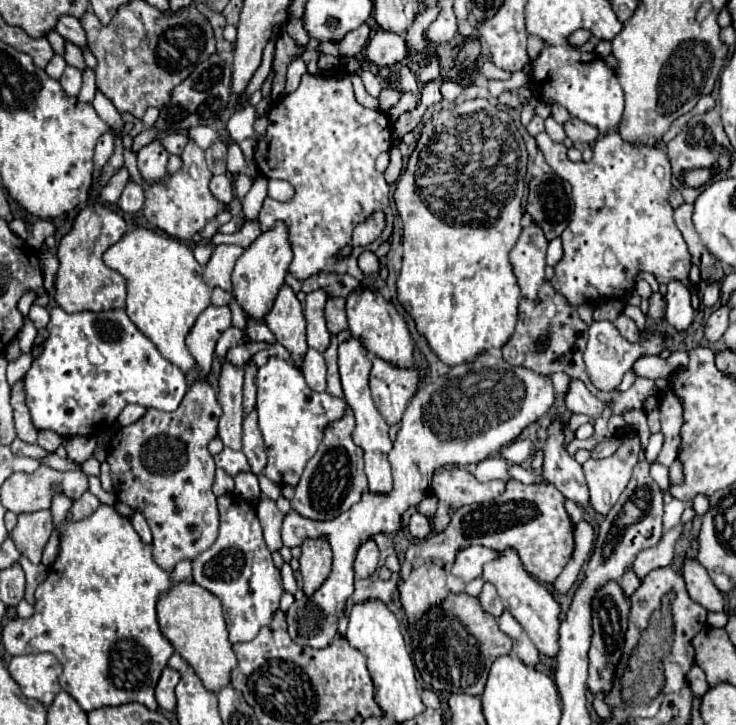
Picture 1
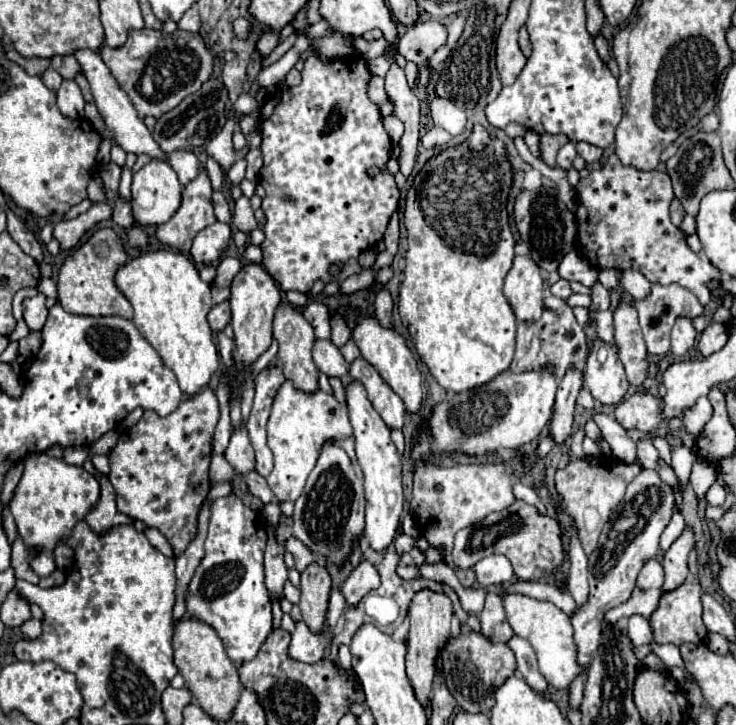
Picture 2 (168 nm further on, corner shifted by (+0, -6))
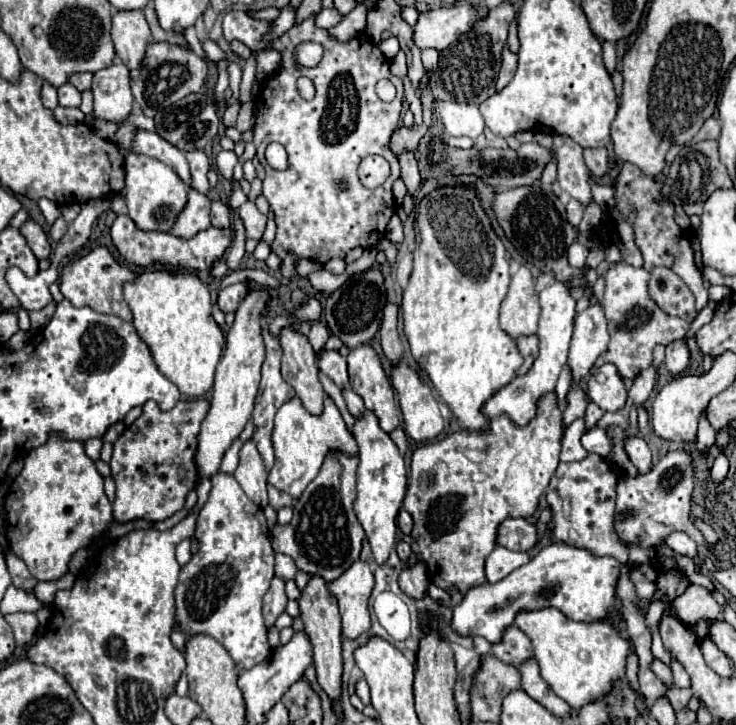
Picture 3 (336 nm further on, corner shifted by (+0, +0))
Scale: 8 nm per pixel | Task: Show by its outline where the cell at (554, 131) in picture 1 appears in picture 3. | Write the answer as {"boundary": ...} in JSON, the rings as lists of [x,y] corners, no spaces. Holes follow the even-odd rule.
{"boundary":[[[554,134],[554,154],[558,160],[558,184],[560,188],[582,202],[584,206],[592,204],[590,192],[590,172],[582,162],[582,148],[566,136]]]}

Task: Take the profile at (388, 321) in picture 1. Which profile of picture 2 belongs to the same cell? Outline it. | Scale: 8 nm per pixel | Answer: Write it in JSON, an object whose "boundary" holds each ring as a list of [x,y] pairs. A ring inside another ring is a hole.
{"boundary":[[[358,314],[358,322],[352,330],[352,340],[360,348],[362,358],[366,358],[380,372],[380,376],[388,382],[388,386],[402,398],[406,410],[418,412],[422,406],[422,400],[424,400],[422,376],[420,376],[418,364],[410,352],[410,348],[406,346],[406,340],[402,338],[402,334],[398,334],[394,328],[384,328],[376,316]]]}

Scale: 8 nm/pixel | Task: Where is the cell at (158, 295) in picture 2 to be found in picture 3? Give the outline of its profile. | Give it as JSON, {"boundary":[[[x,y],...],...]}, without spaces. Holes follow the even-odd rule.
{"boundary":[[[144,272],[124,286],[124,300],[134,314],[134,328],[150,348],[158,370],[188,398],[202,398],[214,384],[214,372],[224,350],[224,334],[212,318],[208,288],[196,274]]]}

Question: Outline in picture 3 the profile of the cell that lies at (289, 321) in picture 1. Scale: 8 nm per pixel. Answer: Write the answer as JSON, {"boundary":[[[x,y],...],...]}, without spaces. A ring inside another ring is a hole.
{"boundary":[[[286,328],[280,334],[280,344],[284,350],[282,376],[296,390],[296,396],[302,400],[304,408],[310,414],[320,416],[326,392],[318,380],[320,370],[316,366],[316,356],[308,338]]]}

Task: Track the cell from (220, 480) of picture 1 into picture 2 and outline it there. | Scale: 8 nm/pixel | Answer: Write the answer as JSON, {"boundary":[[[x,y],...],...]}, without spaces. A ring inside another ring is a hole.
{"boundary":[[[208,500],[198,516],[198,534],[186,548],[182,556],[176,558],[176,606],[174,606],[174,622],[180,620],[186,614],[186,590],[188,584],[194,576],[194,570],[198,568],[202,556],[204,556],[204,540],[206,540],[206,530],[208,530],[208,520],[210,520],[210,506],[212,500]]]}

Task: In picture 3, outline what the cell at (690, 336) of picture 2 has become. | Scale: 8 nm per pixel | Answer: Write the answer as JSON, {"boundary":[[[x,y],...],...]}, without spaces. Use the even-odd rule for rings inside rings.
{"boundary":[[[678,340],[678,342],[672,342],[670,346],[666,346],[664,366],[668,368],[670,376],[678,378],[688,368],[688,360],[690,360],[690,354],[688,354],[688,346],[684,340]]]}

